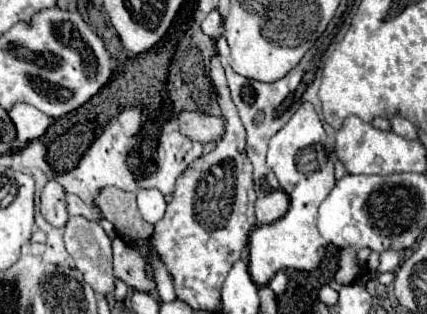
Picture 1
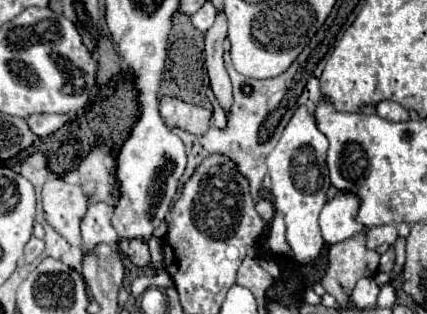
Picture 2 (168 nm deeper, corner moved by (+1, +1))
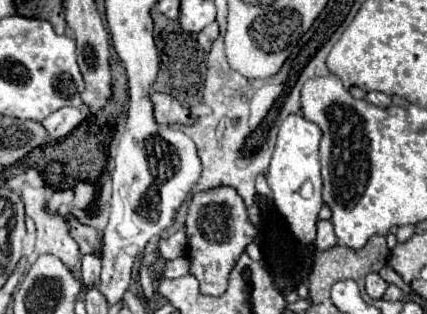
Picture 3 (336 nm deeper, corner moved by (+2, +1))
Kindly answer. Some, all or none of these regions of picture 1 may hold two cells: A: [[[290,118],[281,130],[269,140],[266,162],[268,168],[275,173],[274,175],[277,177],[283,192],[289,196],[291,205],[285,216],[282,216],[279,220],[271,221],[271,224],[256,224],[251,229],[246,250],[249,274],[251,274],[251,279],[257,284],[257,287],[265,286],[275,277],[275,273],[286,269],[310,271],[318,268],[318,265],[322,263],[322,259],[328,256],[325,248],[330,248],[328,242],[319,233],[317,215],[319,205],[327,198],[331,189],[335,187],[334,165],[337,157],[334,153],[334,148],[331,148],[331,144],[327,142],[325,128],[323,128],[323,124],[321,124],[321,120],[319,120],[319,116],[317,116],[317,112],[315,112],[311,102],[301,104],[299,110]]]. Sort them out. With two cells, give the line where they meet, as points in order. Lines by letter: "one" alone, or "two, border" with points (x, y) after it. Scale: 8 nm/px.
A: one

